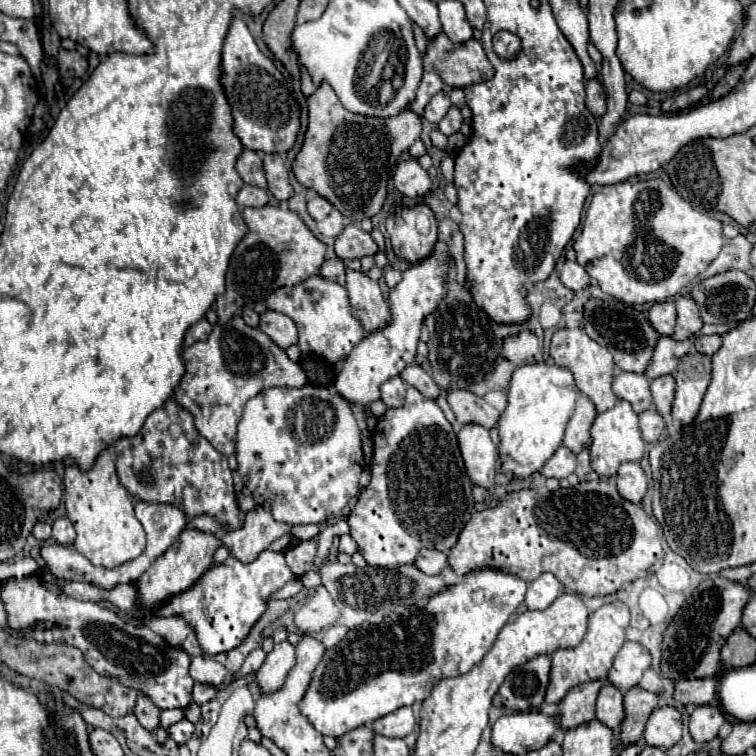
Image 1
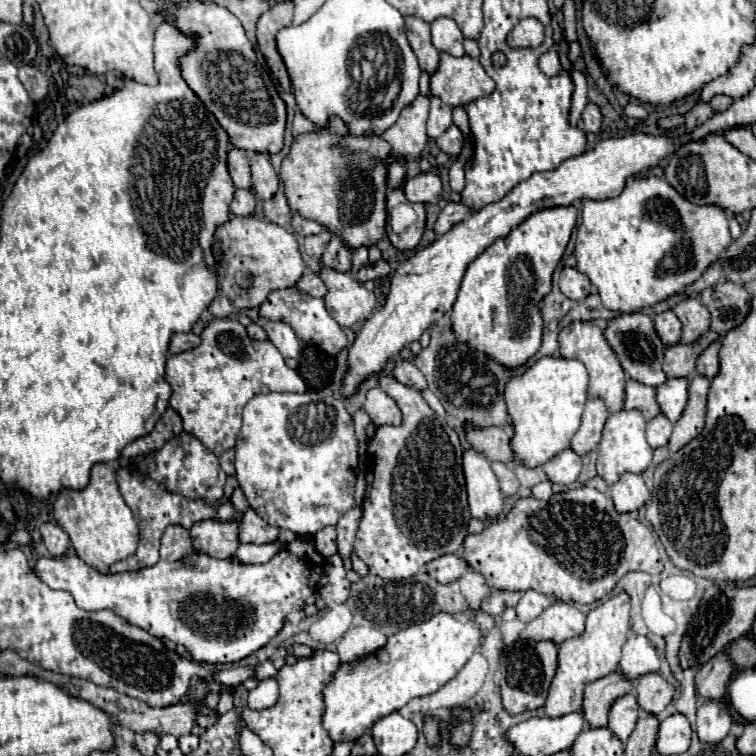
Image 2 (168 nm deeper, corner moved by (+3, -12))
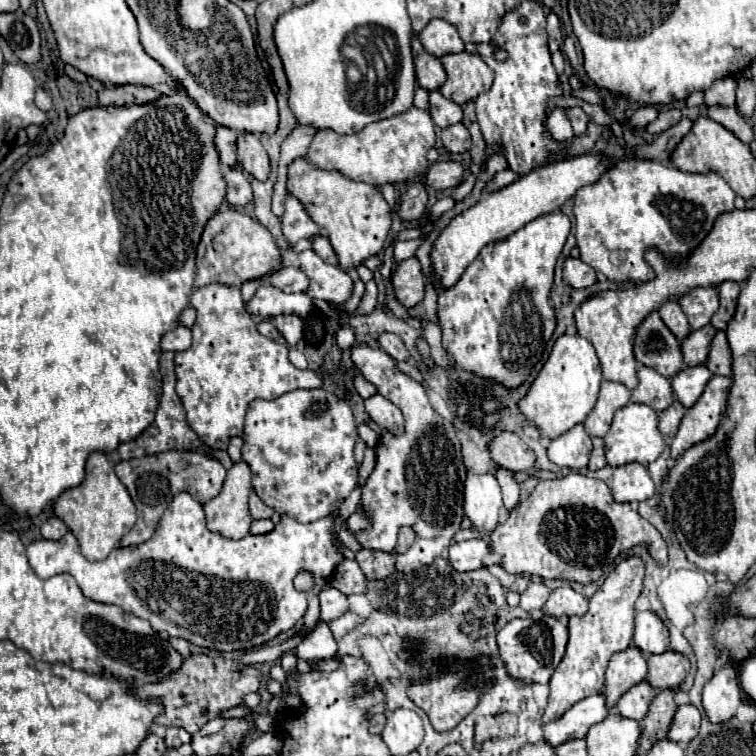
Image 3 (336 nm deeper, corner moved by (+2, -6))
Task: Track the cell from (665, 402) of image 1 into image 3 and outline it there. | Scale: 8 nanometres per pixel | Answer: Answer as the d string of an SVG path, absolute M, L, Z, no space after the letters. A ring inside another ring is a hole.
M699 364L699 366L689 366L689 368L681 370L675 378L671 378L675 396L679 398L679 402L683 402L683 406L691 408L697 402L697 398L703 394L711 376L713 374L709 372L709 368L705 364Z

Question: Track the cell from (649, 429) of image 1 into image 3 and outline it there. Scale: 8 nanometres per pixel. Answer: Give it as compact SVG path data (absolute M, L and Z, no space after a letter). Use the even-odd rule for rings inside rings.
M675 400L665 412L659 414L659 430L665 436L673 438L677 434L677 428L679 428L679 422L681 422L683 416L685 416L685 408L683 408L683 404L679 400Z

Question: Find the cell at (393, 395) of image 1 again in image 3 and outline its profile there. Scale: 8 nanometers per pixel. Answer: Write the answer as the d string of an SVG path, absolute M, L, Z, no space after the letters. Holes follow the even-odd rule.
M375 394L369 400L365 400L365 410L367 410L369 418L381 430L391 432L391 434L403 434L403 414L401 414L401 410L393 402L383 398L381 394Z

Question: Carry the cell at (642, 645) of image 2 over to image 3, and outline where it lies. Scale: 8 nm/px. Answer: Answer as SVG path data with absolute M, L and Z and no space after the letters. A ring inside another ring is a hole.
M637 612L633 640L645 654L661 654L669 648L669 630L655 612Z

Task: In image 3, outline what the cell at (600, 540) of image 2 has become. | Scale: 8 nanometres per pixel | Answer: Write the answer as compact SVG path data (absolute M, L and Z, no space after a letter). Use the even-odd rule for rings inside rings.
M577 472L539 482L533 494L491 532L491 550L501 556L507 572L535 574L543 580L563 578L581 584L609 574L615 558L641 542L649 542L649 550L661 566L667 564L667 544L661 534L629 504L615 502L611 488L603 480Z

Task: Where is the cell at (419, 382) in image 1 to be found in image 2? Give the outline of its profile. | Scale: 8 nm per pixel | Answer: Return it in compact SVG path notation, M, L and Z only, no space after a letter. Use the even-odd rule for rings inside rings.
M396 360L394 378L396 378L400 384L410 386L410 388L420 390L420 392L426 388L426 378L422 376L422 372L420 372L412 362L406 362L406 360Z

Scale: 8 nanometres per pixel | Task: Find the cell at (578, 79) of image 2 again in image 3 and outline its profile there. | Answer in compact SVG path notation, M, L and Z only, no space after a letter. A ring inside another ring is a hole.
M555 108L547 116L547 132L557 142L569 142L573 138L573 130L571 130L571 124L567 122L565 108Z

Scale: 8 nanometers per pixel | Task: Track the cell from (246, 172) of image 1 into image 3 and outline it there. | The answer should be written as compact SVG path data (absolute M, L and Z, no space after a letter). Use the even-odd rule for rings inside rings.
M215 126L215 148L219 152L219 160L223 166L235 166L237 154L235 154L235 142L237 132L225 126Z

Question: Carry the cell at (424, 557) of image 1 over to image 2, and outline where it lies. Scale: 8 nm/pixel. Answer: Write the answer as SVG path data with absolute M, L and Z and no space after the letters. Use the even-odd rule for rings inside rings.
M446 554L426 564L426 572L440 584L458 580L466 570L468 570L468 564L456 554Z

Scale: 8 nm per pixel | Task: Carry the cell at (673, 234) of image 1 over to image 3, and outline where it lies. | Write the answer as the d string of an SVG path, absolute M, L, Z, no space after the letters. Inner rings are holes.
M627 158L615 162L595 184L583 186L575 194L575 236L577 248L581 250L581 260L589 264L595 272L605 274L613 282L631 280L631 282L647 282L655 278L653 268L643 262L643 254L647 246L655 246L661 254L669 256L673 262L685 258L695 246L709 234L715 218L723 212L733 210L735 192L717 172L691 174L683 172L675 166L665 166L653 160L637 160Z

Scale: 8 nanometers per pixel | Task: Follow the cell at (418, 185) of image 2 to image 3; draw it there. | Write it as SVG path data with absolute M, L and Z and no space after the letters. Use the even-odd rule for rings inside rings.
M443 160L429 166L427 184L435 190L447 190L459 186L463 182L463 176L465 176L465 168L459 162Z

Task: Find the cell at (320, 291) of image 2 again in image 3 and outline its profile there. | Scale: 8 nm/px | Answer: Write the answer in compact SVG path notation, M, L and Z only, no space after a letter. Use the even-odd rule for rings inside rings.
M281 268L269 276L269 282L283 292L305 292L307 276L299 268Z

